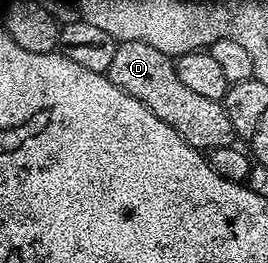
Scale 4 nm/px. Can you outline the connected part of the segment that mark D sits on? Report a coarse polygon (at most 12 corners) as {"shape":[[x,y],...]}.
{"shape":[[119,41],[106,75],[190,147],[233,147],[223,103],[189,90],[173,57]]}

